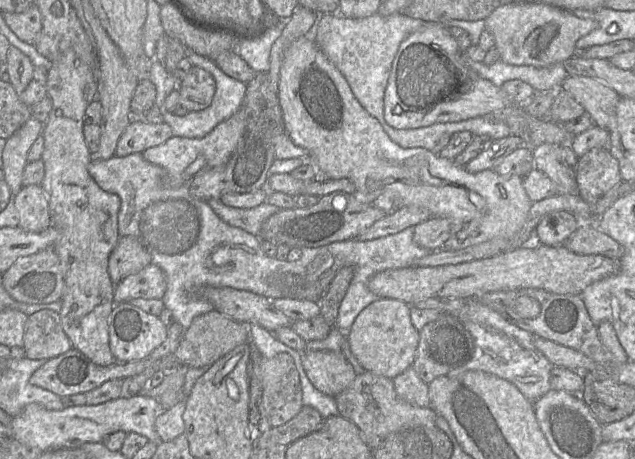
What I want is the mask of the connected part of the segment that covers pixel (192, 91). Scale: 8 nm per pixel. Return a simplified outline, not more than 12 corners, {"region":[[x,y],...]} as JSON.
{"region":[[193,66],[177,83],[189,112],[210,106],[216,83]]}

